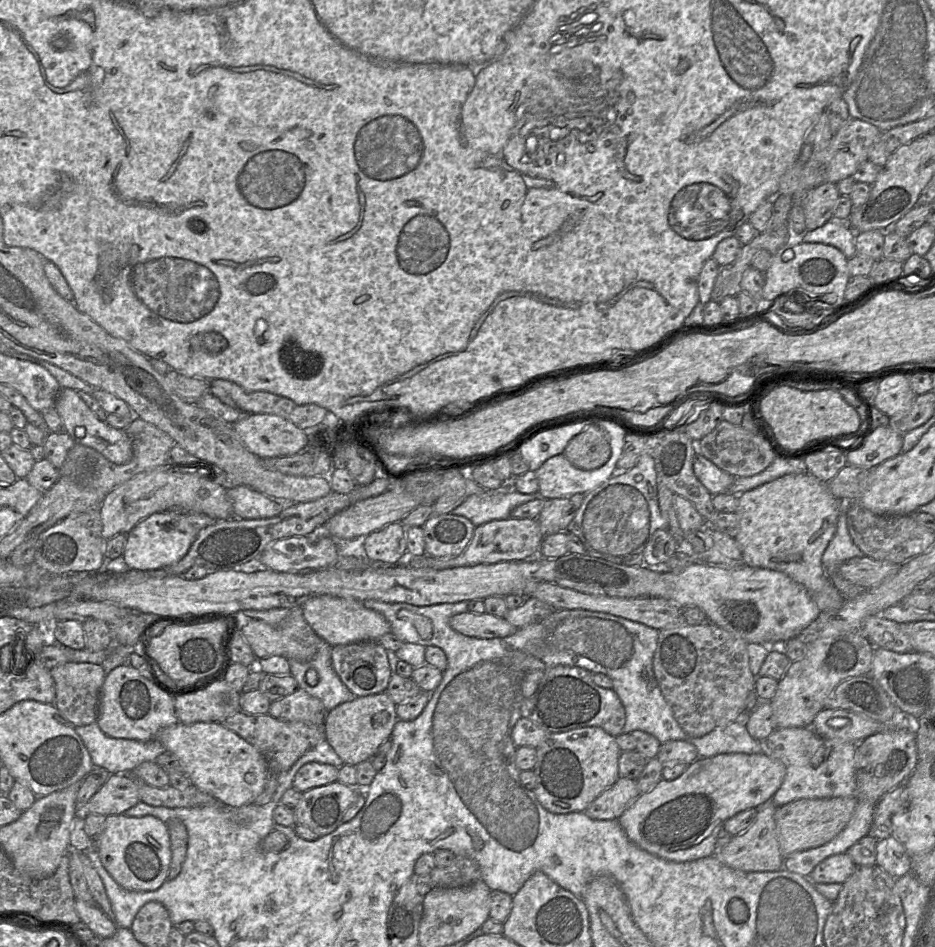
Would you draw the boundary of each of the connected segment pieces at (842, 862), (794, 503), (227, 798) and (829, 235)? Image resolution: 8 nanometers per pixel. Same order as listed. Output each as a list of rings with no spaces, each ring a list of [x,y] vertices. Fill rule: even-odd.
[[[839,853],[821,861],[808,876],[814,884],[843,884],[855,871],[856,865],[846,853]]]
[[[809,473],[788,474],[737,497],[735,513],[739,519],[739,532],[734,539],[739,545],[744,564],[786,574],[807,590],[821,613],[834,613],[841,609],[846,600],[827,575],[821,561],[836,532],[841,513],[841,501],[831,493],[828,482],[820,481]]]
[[[218,722],[178,723],[163,728],[155,739],[181,762],[191,784],[231,807],[253,804],[263,792],[268,764],[261,753]]]
[[[834,216],[823,226],[801,233],[805,234],[801,243],[823,243],[839,249],[847,259],[855,256],[855,235],[847,221],[836,219]]]

